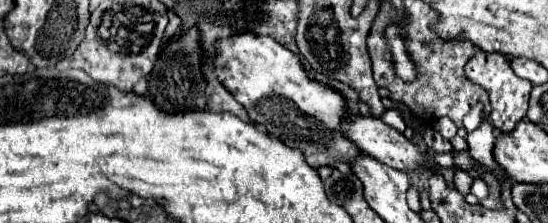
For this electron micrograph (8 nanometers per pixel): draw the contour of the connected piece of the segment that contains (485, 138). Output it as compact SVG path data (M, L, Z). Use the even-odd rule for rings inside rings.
M482 121L476 131L472 131L472 133L466 135L466 143L468 143L470 155L472 155L476 161L480 161L480 163L484 163L484 165L494 167L494 170L500 171L506 181L512 185L514 181L510 179L510 177L496 165L496 161L494 161L494 155L492 155L494 141L496 141L496 139L494 139L494 127L492 127L492 123L488 123L488 121Z

